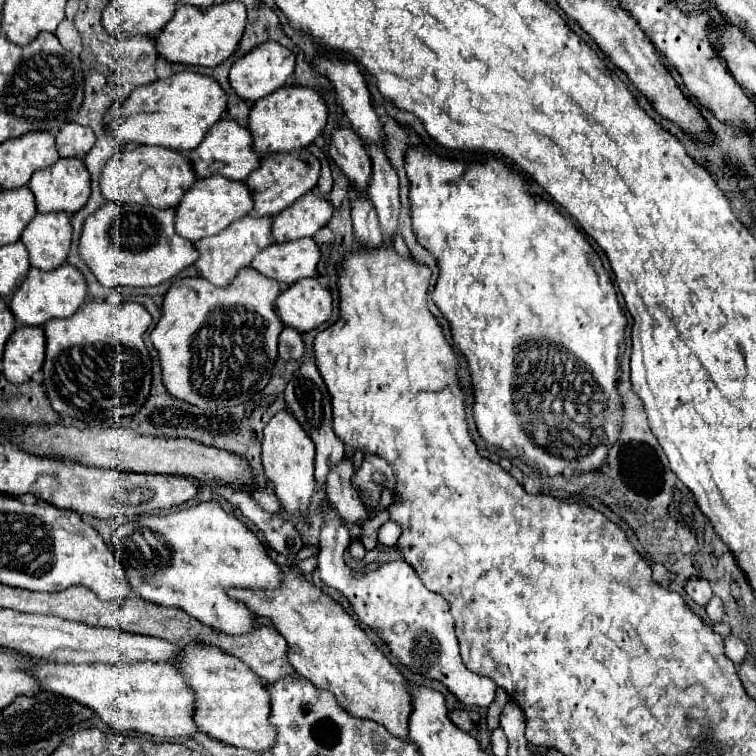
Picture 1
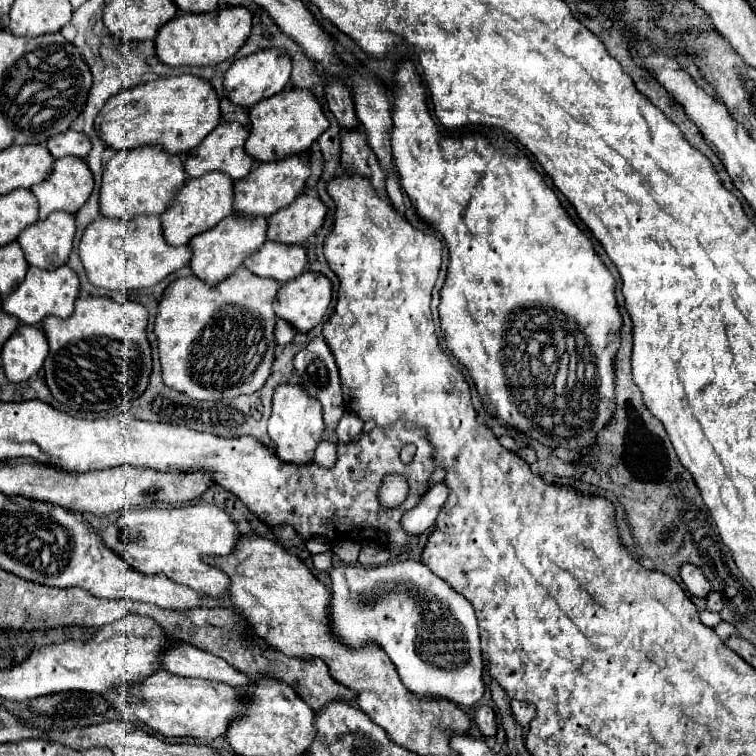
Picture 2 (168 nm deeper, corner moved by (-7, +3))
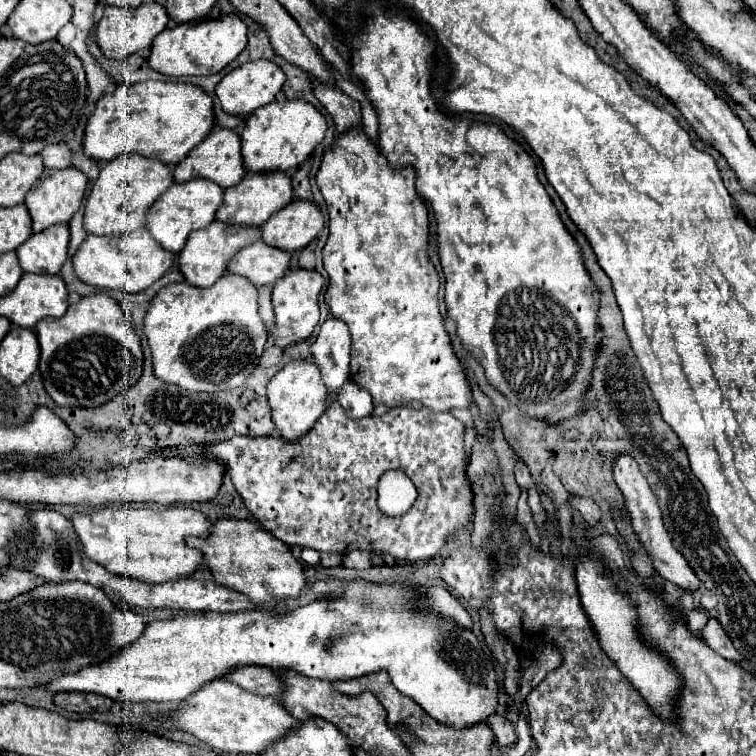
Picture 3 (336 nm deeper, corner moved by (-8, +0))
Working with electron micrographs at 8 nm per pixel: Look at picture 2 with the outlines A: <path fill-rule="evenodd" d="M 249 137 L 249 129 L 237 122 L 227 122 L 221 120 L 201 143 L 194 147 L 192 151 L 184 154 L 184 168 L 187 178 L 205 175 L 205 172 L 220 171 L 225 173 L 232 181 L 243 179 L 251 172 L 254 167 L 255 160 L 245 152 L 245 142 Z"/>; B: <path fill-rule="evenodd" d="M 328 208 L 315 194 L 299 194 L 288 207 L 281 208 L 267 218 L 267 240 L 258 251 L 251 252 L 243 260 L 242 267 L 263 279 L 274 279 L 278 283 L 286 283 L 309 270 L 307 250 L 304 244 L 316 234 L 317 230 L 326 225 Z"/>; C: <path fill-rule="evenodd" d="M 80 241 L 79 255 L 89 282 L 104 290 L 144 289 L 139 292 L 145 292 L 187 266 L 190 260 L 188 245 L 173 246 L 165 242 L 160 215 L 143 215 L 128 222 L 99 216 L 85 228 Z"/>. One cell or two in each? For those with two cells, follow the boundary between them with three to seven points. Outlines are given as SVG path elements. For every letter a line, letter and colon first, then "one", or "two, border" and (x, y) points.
A: one
B: two, border (267, 240), (285, 243), (302, 245)
C: one

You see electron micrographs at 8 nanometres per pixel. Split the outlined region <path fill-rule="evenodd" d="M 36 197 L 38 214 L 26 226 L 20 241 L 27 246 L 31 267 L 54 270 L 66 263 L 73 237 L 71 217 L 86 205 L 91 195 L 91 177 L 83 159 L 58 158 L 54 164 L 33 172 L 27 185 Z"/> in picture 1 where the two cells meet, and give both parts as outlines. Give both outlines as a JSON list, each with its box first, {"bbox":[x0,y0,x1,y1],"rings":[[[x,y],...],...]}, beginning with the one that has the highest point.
[{"bbox":[27,158,91,216],"rings":[[[58,158],[51,166],[33,172],[27,186],[36,197],[39,213],[66,212],[73,216],[86,205],[91,195],[90,173],[79,158]]]},{"bbox":[20,213,73,270],"rings":[[[38,213],[26,226],[20,241],[27,246],[31,267],[54,270],[66,263],[73,237],[71,215]]]}]

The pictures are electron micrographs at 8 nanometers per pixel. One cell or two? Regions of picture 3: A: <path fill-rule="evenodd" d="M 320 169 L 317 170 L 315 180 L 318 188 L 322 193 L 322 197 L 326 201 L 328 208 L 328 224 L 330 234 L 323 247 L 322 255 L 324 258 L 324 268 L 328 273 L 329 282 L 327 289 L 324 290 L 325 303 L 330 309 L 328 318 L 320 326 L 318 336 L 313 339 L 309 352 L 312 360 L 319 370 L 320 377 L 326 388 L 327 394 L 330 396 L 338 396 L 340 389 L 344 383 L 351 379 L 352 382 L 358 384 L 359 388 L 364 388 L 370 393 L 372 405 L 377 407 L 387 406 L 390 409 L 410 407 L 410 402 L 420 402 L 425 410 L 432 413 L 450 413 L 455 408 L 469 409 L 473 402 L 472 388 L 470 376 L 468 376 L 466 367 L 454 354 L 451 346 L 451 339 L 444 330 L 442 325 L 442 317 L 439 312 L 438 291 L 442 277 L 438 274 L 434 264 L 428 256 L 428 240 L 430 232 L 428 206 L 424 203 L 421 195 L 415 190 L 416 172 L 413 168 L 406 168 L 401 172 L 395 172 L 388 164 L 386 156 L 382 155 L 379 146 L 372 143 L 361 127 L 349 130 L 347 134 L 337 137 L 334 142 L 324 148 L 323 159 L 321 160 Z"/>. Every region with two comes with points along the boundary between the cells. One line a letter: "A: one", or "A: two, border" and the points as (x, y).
A: two, border (329, 315), (337, 317), (346, 327), (349, 334), (350, 360), (348, 367), (350, 378)

